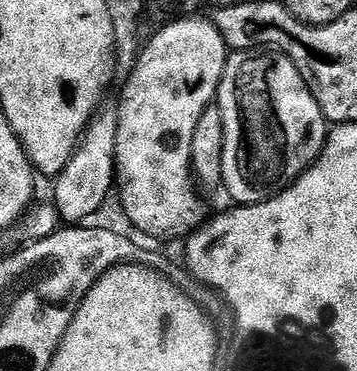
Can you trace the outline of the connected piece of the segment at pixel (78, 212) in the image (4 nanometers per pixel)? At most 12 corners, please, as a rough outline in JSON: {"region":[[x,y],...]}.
{"region":[[95,116],[58,174],[63,222],[86,223],[116,185],[118,118]]}

